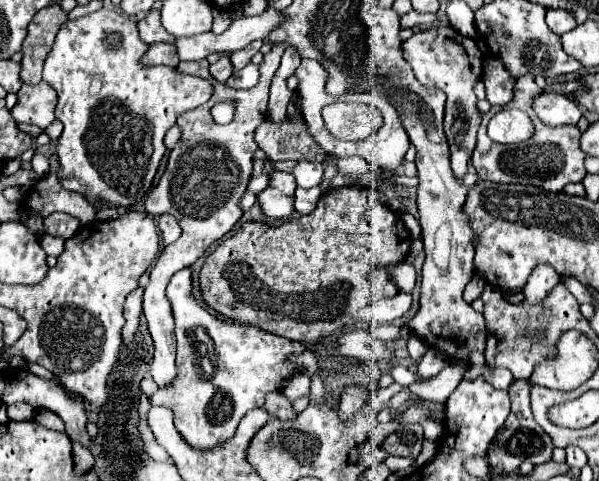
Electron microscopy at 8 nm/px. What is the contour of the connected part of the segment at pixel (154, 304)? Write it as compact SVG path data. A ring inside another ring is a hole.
M274 43L272 50L264 55L264 61L260 65L260 81L252 89L236 91L228 89L226 85L218 85L210 73L208 73L208 61L192 61L192 63L178 63L178 71L202 79L210 79L214 87L214 95L208 103L186 111L178 115L178 127L182 129L182 137L176 145L176 149L170 153L168 165L164 175L160 177L160 183L148 193L146 205L154 205L154 215L174 215L180 217L178 223L182 227L182 237L174 241L172 245L166 245L156 261L156 265L150 269L150 283L144 289L144 317L148 321L148 331L154 339L154 361L150 367L152 379L164 387L168 385L176 375L174 365L174 351L176 351L176 339L174 339L174 315L172 305L166 297L166 287L170 283L170 277L188 265L192 265L200 255L206 253L206 249L216 243L220 237L224 237L242 217L242 211L238 207L240 197L244 195L244 189L248 185L248 179L252 175L252 153L258 149L254 141L254 131L258 125L266 121L266 105L270 95L270 85L276 75L276 69L280 67L282 53L286 49L283 43ZM220 101L234 101L236 111L234 119L228 125L218 125L210 109L212 105Z

